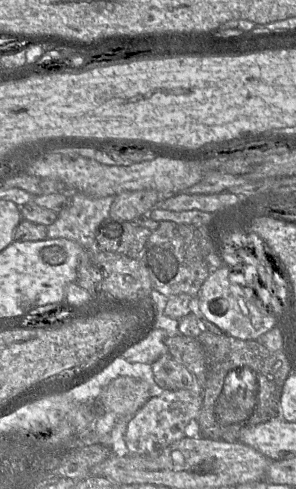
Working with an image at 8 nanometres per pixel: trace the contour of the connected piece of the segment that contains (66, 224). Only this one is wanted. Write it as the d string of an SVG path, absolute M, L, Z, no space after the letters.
M70 192L70 205L58 213L55 222L47 226L47 239L65 238L80 244L88 253L99 251L96 230L109 218L115 196L89 197Z

